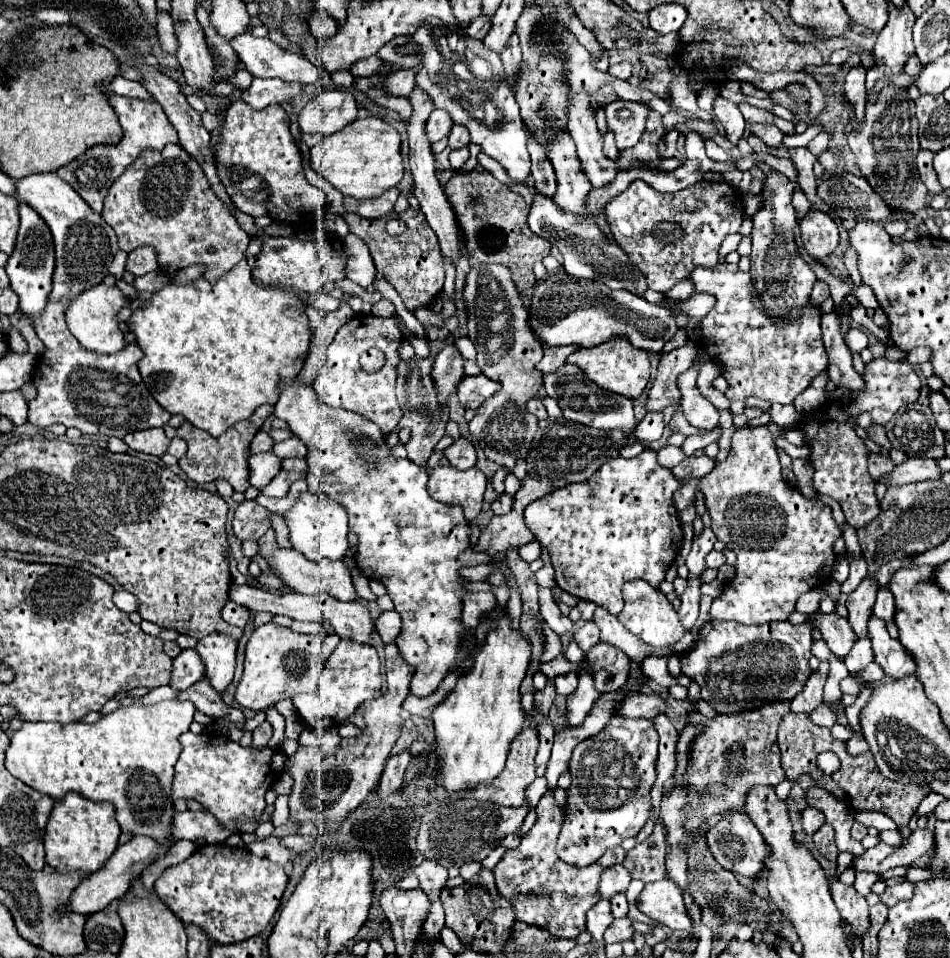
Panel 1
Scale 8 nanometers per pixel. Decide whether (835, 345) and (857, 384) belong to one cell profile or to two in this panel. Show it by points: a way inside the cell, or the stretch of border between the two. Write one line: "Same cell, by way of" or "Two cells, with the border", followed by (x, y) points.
Same cell, by way of (844, 366)

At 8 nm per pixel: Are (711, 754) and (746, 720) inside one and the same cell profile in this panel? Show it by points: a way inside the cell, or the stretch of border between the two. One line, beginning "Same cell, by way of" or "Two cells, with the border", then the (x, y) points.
Same cell, by way of (715, 753), (717, 740)

